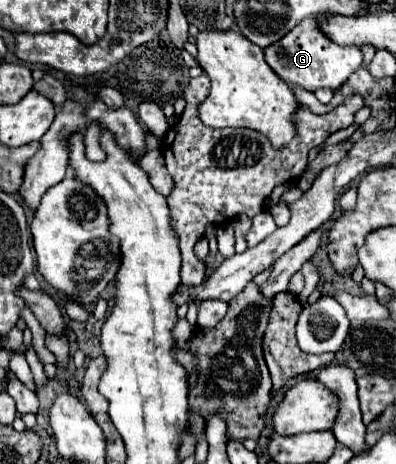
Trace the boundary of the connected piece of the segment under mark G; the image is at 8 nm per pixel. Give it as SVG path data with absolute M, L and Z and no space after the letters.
M317 16L305 18L291 32L287 32L279 42L265 48L265 60L273 68L273 72L291 86L305 88L315 92L319 88L329 88L333 92L339 90L347 82L347 78L363 64L363 54L355 46L337 46L317 28Z

